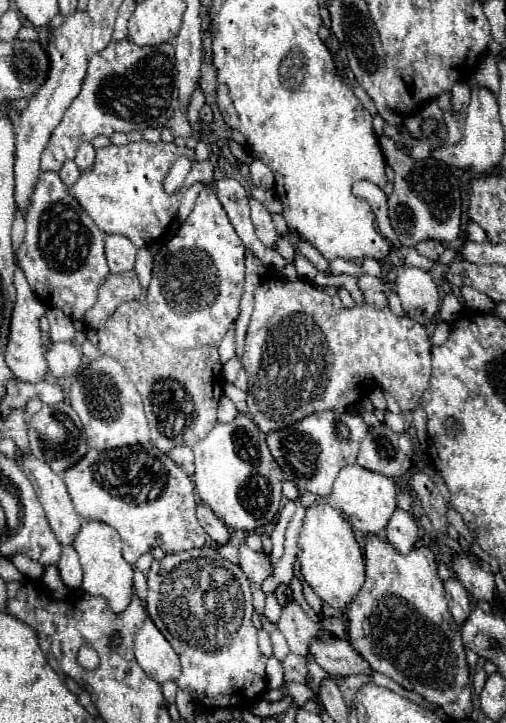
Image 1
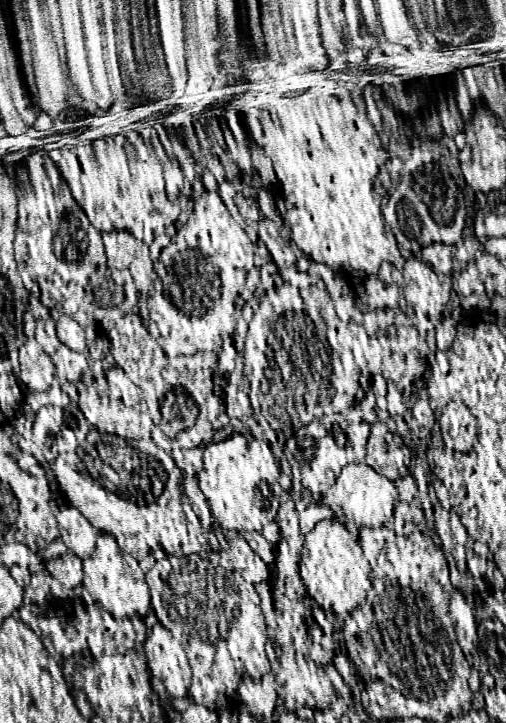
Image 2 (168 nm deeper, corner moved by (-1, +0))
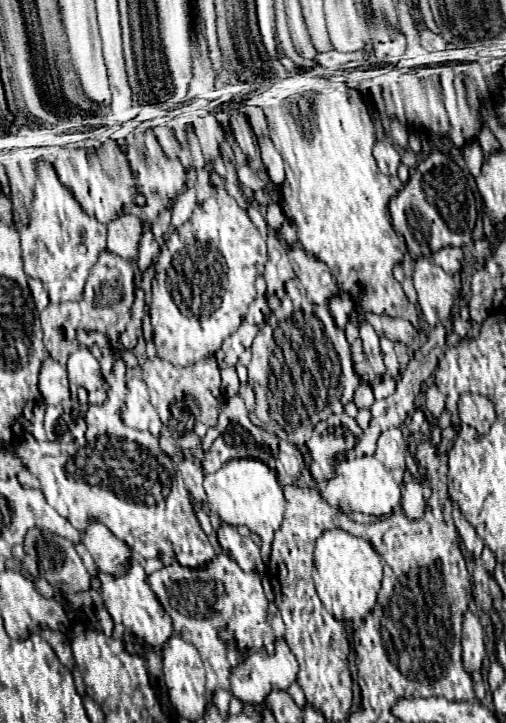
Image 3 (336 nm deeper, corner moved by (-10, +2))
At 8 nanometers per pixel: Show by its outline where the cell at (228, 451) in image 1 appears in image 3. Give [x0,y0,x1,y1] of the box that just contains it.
[204,458,286,564]

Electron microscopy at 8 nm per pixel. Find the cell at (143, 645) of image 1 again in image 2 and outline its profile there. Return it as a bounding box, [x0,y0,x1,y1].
[143,624,191,698]

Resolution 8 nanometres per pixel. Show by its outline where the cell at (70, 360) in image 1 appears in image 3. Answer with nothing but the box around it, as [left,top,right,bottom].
[68,348,102,390]

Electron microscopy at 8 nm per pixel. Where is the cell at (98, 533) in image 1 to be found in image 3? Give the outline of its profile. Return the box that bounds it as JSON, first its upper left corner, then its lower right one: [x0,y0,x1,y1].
[98,558,174,646]

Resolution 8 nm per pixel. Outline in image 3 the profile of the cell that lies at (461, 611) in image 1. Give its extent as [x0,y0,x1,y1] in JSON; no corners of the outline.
[462,610,486,672]

